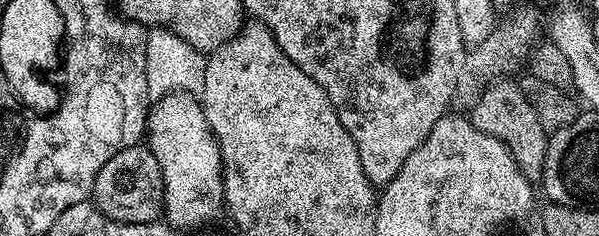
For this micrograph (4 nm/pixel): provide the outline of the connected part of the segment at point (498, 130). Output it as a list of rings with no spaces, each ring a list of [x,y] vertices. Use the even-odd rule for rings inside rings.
[[[496,80],[488,82],[479,91],[473,105],[475,107],[469,111],[472,124],[481,128],[481,132],[501,140],[501,144],[505,144],[505,148],[511,150],[511,156],[517,164],[517,168],[526,178],[542,179],[549,132],[543,127],[541,120],[537,120],[537,112],[533,112],[533,104],[529,104],[529,100],[523,95],[518,81]]]

